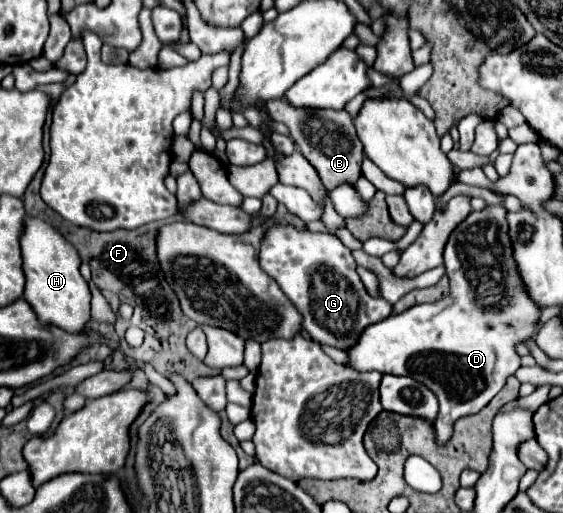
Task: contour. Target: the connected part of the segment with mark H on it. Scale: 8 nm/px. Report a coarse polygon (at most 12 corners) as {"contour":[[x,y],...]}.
{"contour":[[25,218],[23,298],[43,324],[79,332],[89,286],[73,244]]}

